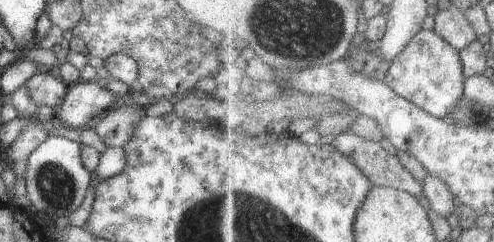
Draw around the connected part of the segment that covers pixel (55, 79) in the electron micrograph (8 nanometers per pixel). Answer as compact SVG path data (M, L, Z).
M56 72L35 73L27 79L25 87L31 95L31 99L38 106L47 106L56 110L61 107L61 101L67 93L67 86Z

